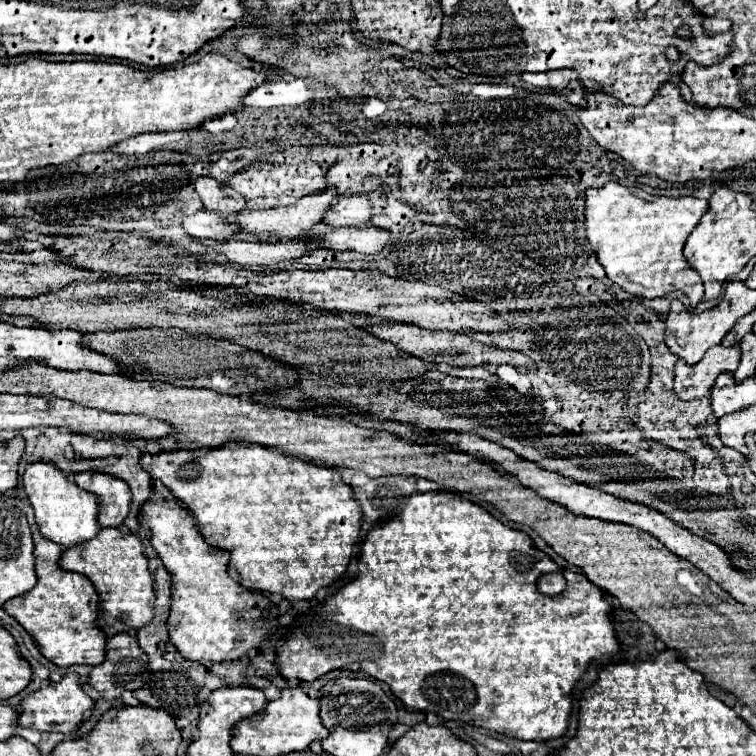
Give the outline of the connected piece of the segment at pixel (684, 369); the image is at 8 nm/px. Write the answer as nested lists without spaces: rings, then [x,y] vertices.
[[[717,344],[709,348],[709,352],[705,352],[705,356],[693,366],[685,364],[683,360],[677,360],[673,390],[681,400],[701,398],[709,394],[715,378],[721,372],[735,372],[739,360],[741,360],[739,344],[735,344],[733,348]]]

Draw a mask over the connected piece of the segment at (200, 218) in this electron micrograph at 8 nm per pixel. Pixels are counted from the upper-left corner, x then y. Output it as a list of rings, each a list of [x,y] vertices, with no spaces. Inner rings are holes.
[[[201,208],[193,214],[183,216],[181,224],[185,228],[185,232],[189,236],[197,236],[197,238],[209,238],[209,240],[227,240],[233,236],[233,232],[237,230],[231,224],[223,222],[223,214],[217,212],[209,212],[207,208]]]

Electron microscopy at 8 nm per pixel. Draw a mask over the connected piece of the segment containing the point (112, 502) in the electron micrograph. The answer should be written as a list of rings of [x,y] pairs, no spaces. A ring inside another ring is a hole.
[[[79,472],[75,474],[75,484],[99,498],[97,522],[101,526],[123,524],[131,504],[131,490],[125,480],[103,472]]]

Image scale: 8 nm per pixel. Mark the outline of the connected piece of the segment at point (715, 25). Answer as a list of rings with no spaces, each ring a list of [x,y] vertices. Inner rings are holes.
[[[701,18],[701,22],[703,22],[703,28],[709,36],[727,32],[731,26],[731,20],[721,20],[721,18]]]

